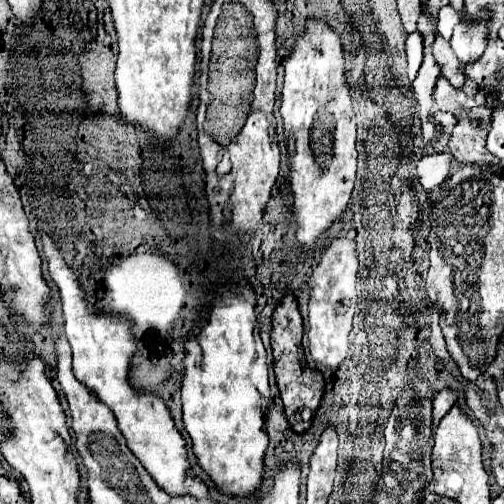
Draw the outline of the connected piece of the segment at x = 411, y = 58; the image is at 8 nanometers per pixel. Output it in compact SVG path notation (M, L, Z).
M414 32L408 36L406 40L406 56L408 56L408 78L414 80L420 64L422 64L422 50L424 50L424 42L422 42L422 34Z

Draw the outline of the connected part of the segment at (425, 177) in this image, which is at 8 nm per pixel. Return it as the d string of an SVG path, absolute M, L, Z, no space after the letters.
M448 152L422 156L416 164L416 178L422 184L422 188L432 190L440 186L450 172L450 162L452 162L452 156Z

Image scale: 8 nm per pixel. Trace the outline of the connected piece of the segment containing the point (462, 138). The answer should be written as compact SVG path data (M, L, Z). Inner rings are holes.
M440 78L433 92L440 110L448 110L458 118L458 124L452 130L448 148L450 154L462 162L462 164L482 164L482 162L496 162L496 158L486 150L486 136L490 128L490 110L496 104L496 96L488 90L476 90L476 92L466 92L466 90L454 90L454 87L446 80Z

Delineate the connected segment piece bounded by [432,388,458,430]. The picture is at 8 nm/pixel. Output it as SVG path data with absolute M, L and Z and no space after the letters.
M450 388L442 390L442 392L436 396L436 400L434 400L434 404L432 404L432 430L436 430L436 426L440 424L440 418L446 416L446 412L452 408L452 404L456 402L456 398L458 398L456 392L450 390Z

